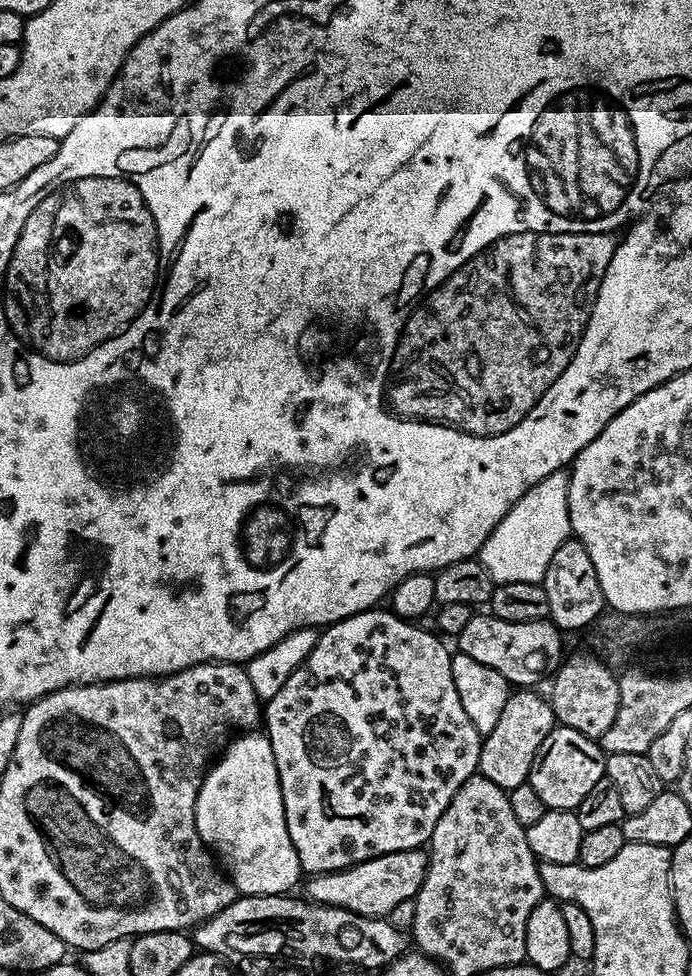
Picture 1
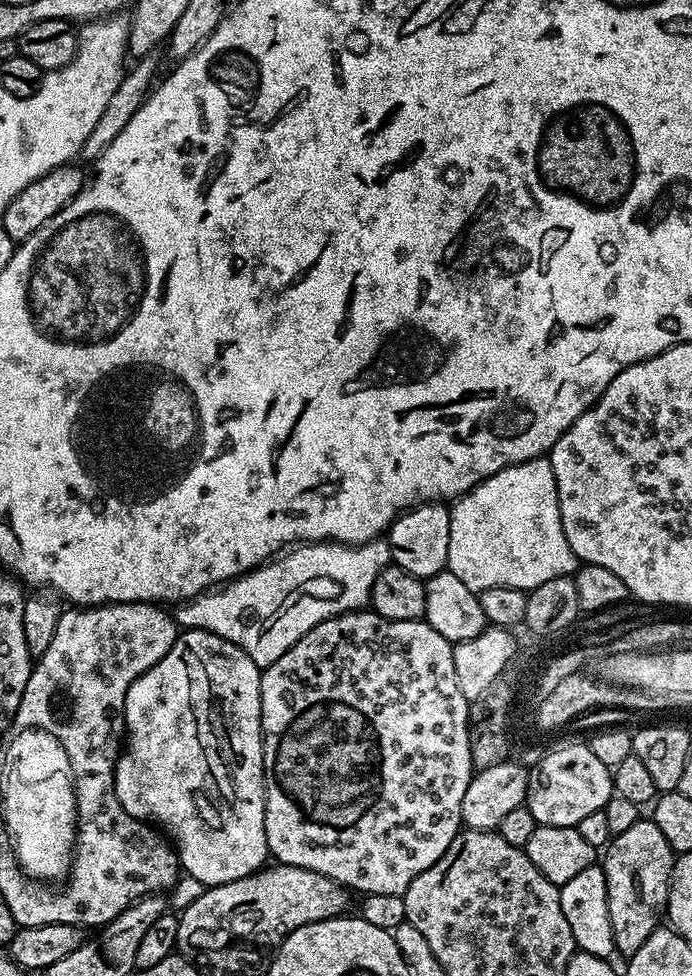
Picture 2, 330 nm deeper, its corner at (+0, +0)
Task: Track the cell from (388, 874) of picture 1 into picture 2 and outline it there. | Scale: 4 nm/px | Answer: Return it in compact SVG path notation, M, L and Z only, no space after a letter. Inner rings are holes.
M279 862L271 866L251 872L249 876L235 879L234 882L215 884L203 889L179 913L176 940L192 940L192 944L196 944L196 940L200 940L200 932L208 932L208 928L213 928L221 932L237 932L243 936L252 932L256 940L279 941L298 926L343 916L349 911L349 889L338 882L314 874L312 870L302 870L298 866Z

